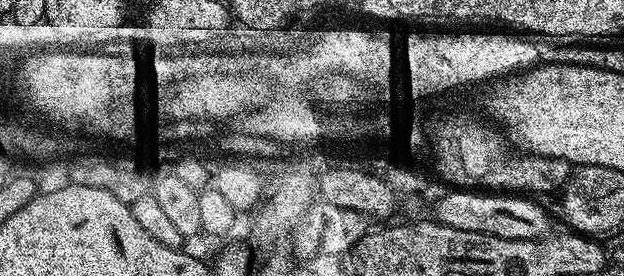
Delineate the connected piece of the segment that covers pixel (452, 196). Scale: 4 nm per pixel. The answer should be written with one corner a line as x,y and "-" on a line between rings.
456,189
455,191
448,191
445,197
437,199
434,217
446,227
458,227
458,231
478,231
486,235
498,235
502,239
534,239
535,237
545,236
549,232
550,226
548,226
547,211
532,201
535,200
524,195
505,195
491,191

